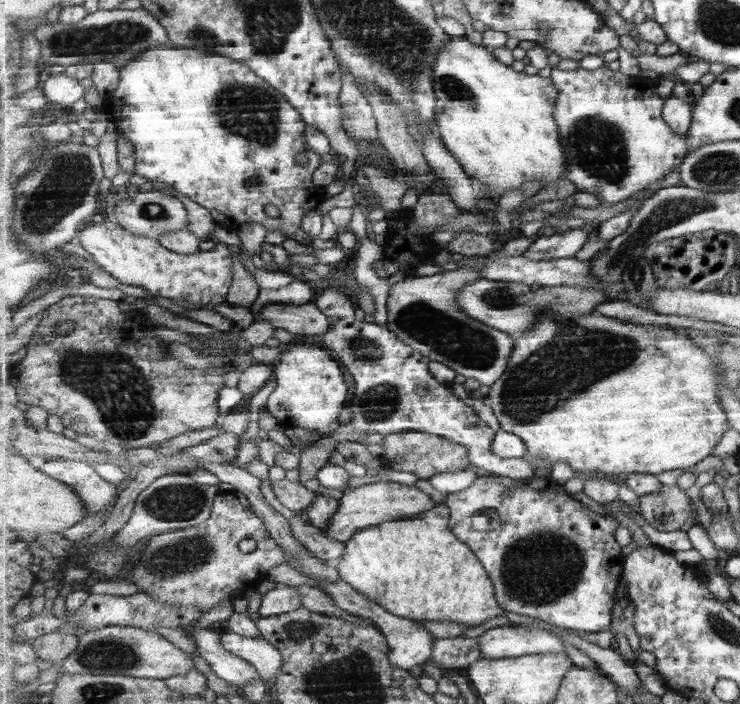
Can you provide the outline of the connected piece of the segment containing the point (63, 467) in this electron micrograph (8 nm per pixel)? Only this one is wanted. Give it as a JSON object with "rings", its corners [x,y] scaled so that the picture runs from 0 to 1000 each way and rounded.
{"rings":[[[59,653],[53,665],[99,693],[109,710],[115,710],[116,736],[138,732],[139,746],[154,730],[155,716],[162,707],[158,689],[145,685],[131,673],[126,659],[104,653]]]}

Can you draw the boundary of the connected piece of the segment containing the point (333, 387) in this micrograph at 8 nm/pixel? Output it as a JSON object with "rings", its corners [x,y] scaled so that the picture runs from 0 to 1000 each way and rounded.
{"rings":[[[404,480],[393,486],[369,518],[373,550],[364,561],[359,572],[361,584],[377,598],[380,607],[407,607],[423,616],[423,611],[434,616],[453,614],[458,608],[455,595],[461,585],[461,574],[469,571],[472,548],[464,537],[458,514],[447,511],[445,497],[427,490],[418,482]]]}

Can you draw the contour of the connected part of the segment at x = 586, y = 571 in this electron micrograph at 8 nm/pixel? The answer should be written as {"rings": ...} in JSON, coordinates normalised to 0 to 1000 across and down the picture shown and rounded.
{"rings":[[[674,675],[649,676],[636,692],[604,703],[599,714],[609,727],[607,746],[654,801],[682,868],[734,881],[757,892],[812,898],[823,895],[831,866],[831,844],[843,820],[842,776],[831,767],[836,739],[809,724],[785,703],[766,699],[743,678],[716,678],[693,692],[674,688]]]}

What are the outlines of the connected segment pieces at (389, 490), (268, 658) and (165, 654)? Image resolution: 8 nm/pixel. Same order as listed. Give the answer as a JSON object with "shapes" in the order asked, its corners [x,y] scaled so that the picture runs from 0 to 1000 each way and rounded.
{"shapes":[[[[512,683],[485,693],[472,693],[459,707],[459,722],[436,754],[439,761],[453,764],[458,770],[469,770],[482,754],[492,753],[528,739],[550,739],[573,732],[591,720],[580,702],[566,696],[561,689],[547,689],[528,683]]],[[[312,896],[299,901],[299,911],[304,922],[347,949],[358,967],[365,966],[372,972],[384,946],[384,930],[378,920],[355,903],[339,906]]],[[[153,888],[107,903],[104,923],[78,947],[84,957],[169,959],[220,966],[265,949],[253,926],[208,896]]]]}

